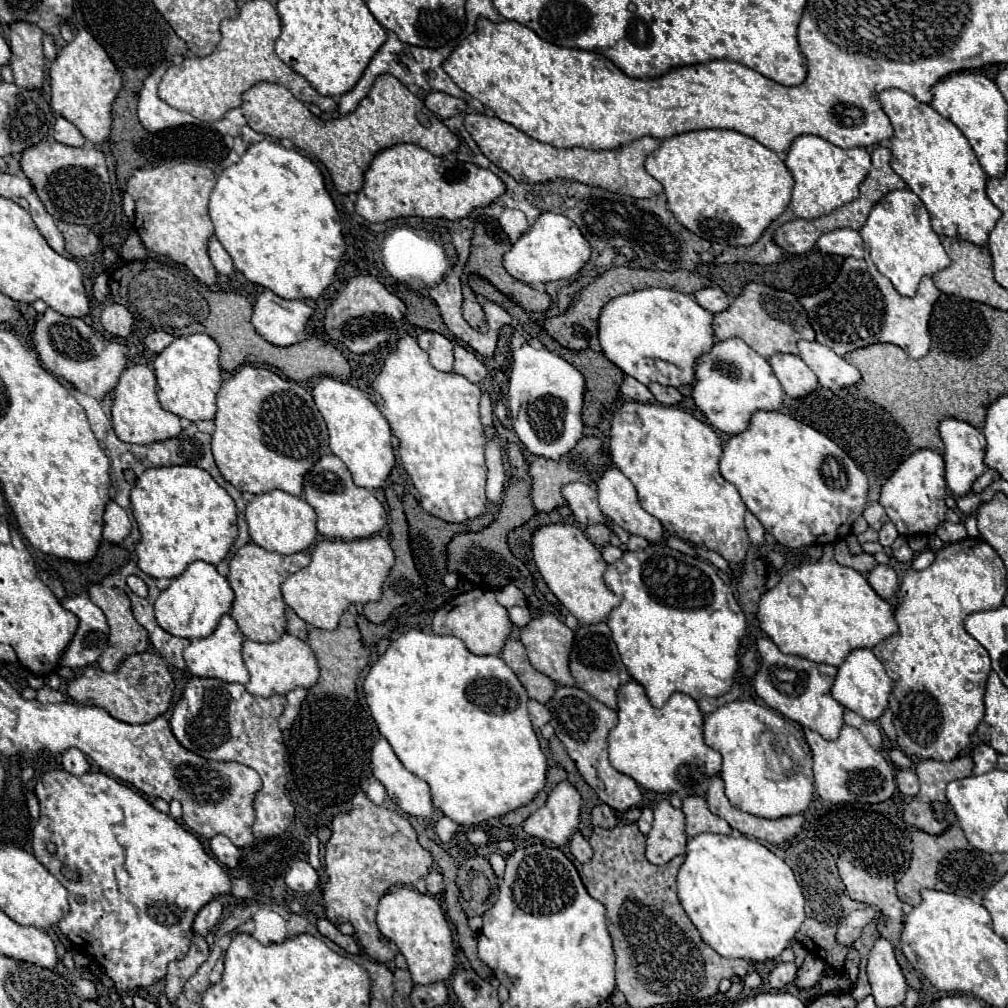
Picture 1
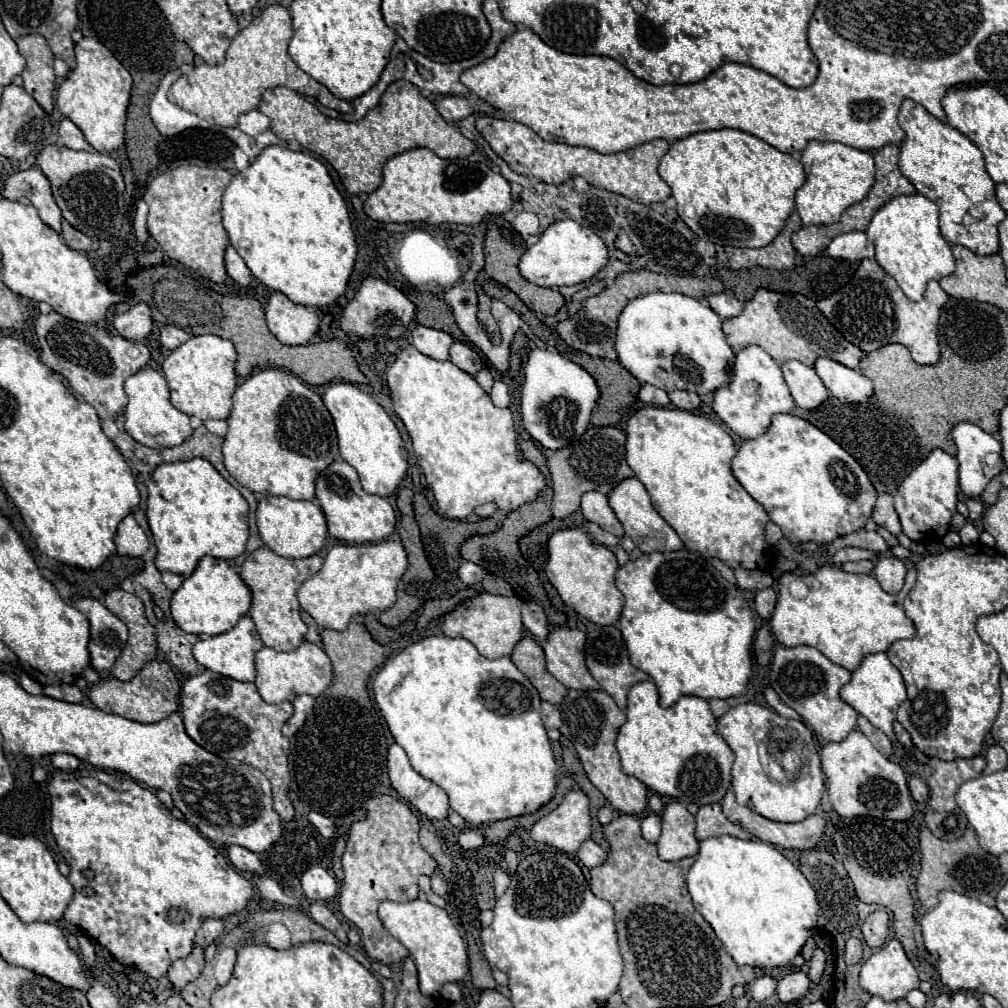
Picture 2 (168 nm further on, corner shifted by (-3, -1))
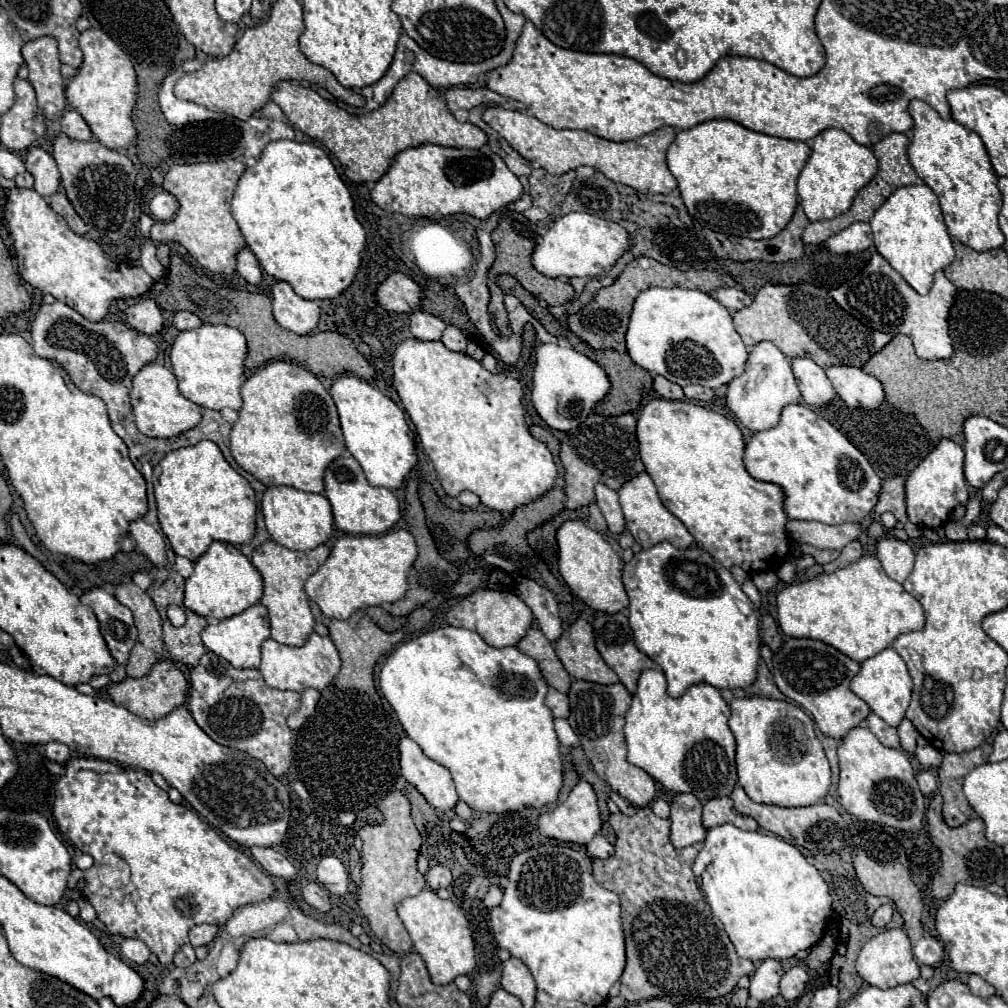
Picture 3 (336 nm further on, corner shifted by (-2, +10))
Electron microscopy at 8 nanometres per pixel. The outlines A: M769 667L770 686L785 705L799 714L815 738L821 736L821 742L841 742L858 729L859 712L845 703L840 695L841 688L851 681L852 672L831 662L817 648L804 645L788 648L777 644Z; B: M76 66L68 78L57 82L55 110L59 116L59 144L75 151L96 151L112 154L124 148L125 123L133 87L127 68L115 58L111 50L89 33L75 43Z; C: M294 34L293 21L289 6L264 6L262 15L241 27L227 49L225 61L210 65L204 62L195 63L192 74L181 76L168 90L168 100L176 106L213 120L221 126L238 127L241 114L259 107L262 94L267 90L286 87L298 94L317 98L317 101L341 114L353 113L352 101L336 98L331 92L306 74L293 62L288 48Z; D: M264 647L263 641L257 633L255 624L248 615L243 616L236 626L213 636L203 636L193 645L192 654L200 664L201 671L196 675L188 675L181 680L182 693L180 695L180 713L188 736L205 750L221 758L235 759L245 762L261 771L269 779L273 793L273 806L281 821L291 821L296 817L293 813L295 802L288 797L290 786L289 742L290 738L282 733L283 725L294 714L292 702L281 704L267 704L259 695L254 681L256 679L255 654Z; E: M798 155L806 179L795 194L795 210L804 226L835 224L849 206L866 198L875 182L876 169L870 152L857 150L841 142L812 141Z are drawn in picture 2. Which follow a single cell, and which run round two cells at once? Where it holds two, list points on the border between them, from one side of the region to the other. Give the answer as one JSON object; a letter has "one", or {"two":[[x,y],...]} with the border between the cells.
{"A":"one","B":{"two":[[61,117],[67,117],[83,133],[84,138],[93,149]]},"C":"one","D":{"two":[[201,668],[210,669],[240,681],[251,681],[253,683]]},"E":"one"}

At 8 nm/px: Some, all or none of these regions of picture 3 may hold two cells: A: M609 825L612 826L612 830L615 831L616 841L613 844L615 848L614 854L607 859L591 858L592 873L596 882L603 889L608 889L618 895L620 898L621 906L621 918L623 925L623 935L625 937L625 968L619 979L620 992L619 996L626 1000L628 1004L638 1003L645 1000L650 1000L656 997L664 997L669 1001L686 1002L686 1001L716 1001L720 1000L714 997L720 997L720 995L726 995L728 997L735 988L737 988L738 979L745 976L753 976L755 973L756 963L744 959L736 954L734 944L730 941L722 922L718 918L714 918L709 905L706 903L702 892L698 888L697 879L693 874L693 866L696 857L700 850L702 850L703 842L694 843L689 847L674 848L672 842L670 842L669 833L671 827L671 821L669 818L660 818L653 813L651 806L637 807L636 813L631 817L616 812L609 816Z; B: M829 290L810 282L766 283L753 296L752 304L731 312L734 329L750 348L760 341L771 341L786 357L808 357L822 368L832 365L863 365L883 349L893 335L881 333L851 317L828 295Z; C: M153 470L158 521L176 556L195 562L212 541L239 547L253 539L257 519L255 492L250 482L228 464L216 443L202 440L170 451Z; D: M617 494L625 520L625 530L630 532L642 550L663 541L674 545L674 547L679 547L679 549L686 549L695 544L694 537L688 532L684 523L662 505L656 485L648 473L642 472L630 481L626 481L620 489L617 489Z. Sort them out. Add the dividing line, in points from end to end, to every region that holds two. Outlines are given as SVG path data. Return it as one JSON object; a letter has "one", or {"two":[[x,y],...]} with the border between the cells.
{"A":"one","B":"one","C":"one","D":"one"}

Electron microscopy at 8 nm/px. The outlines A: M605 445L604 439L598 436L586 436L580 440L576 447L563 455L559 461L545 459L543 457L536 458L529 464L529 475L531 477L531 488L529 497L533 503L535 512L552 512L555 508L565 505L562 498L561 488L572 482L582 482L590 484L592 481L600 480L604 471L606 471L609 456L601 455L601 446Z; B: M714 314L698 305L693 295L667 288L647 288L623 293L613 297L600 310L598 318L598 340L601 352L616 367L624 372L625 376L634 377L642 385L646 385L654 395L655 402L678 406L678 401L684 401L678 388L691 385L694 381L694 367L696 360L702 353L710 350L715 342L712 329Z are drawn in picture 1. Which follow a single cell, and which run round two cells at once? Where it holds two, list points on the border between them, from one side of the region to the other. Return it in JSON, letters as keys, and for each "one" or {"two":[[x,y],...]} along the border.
{"A":"one","B":{"two":[[646,385],[657,381],[661,384],[677,388]]}}

